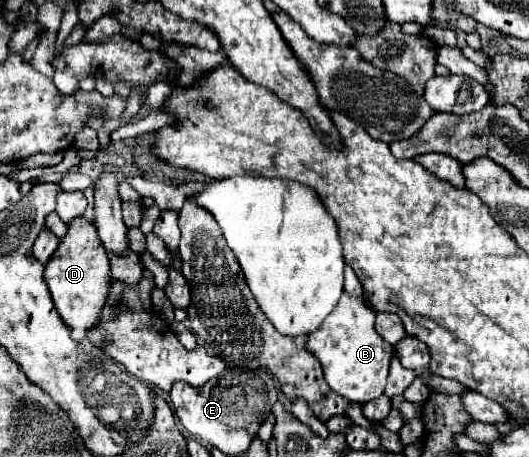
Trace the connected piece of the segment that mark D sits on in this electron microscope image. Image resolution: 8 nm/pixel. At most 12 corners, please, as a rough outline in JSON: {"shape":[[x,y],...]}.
{"shape":[[85,217],[69,225],[45,279],[71,337],[101,317],[109,257]]}

